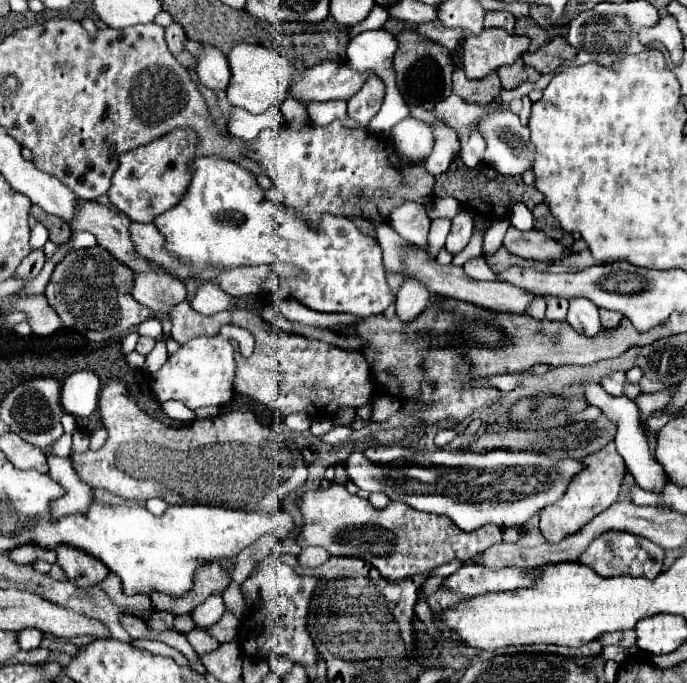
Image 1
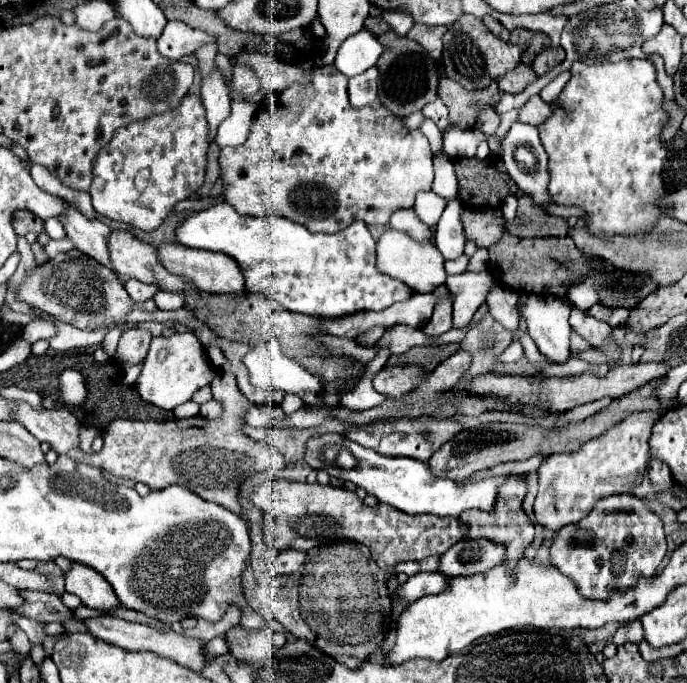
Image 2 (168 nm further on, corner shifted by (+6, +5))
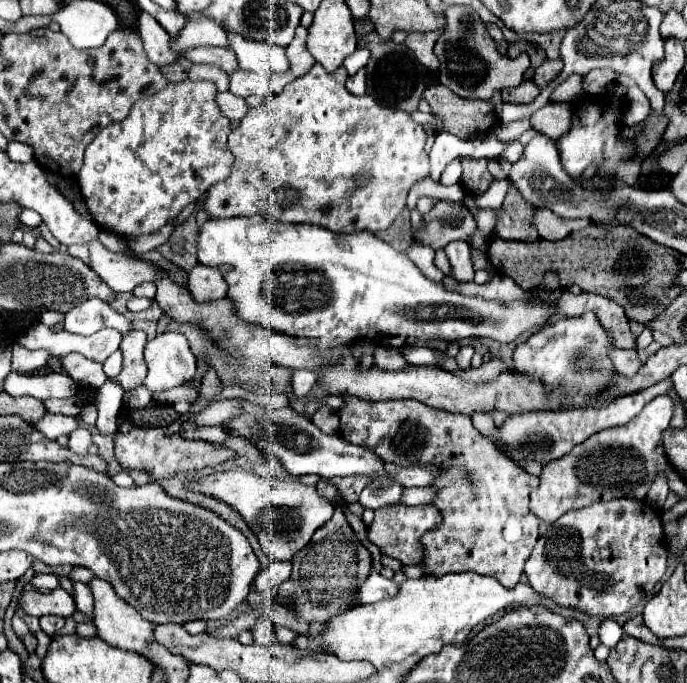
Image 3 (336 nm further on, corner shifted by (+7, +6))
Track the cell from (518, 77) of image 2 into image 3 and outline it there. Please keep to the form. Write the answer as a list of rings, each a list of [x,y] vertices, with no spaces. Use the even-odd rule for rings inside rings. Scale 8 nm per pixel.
[[[523,80],[517,88],[507,88],[501,90],[503,102],[511,102],[511,104],[529,104],[537,98],[539,88],[533,84],[533,80]]]

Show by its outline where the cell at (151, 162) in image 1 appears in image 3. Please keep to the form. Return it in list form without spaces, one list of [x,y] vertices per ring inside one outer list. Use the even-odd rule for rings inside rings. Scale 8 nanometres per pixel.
[[[209,80],[171,82],[153,96],[137,100],[129,116],[105,126],[87,146],[83,166],[77,172],[77,184],[95,224],[121,238],[153,234],[173,220],[187,204],[197,202],[213,184],[225,180],[233,166],[233,154],[227,150],[231,120],[221,114],[215,102],[217,86]]]

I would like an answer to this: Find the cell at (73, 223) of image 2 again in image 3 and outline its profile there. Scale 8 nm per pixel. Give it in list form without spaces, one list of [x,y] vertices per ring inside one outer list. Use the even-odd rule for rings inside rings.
[[[99,240],[89,244],[91,266],[105,280],[113,292],[133,292],[141,282],[155,282],[163,276],[161,268],[151,262],[133,260],[115,252],[109,252]]]

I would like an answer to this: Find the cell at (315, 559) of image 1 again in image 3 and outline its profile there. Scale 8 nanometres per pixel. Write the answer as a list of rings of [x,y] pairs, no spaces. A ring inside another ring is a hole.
[[[271,562],[265,570],[261,570],[255,576],[253,586],[257,588],[257,592],[261,594],[273,594],[271,588],[279,586],[281,582],[285,582],[291,576],[291,562]]]

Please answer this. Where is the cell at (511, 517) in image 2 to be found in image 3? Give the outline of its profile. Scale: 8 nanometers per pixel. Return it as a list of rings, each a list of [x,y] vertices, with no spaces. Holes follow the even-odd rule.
[[[343,394],[343,400],[345,406],[337,414],[341,422],[339,434],[347,442],[373,450],[383,462],[393,462],[399,466],[435,464],[437,468],[445,470],[437,474],[435,482],[431,484],[433,488],[437,488],[435,506],[441,512],[443,522],[437,528],[427,530],[419,540],[423,546],[423,560],[419,564],[423,566],[425,576],[477,572],[497,578],[505,588],[515,588],[523,574],[523,564],[539,538],[539,518],[529,510],[529,494],[533,488],[539,486],[539,478],[527,474],[513,460],[509,460],[495,444],[485,440],[471,424],[471,418],[465,414],[437,410],[417,400],[369,402],[349,394]]]

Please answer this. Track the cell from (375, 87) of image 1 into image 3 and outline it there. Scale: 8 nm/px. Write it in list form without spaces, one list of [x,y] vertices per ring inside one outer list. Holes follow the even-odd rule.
[[[363,68],[357,74],[353,74],[353,76],[347,78],[347,90],[351,94],[357,94],[357,96],[365,94],[365,86],[367,86],[367,82],[365,82],[365,70]]]

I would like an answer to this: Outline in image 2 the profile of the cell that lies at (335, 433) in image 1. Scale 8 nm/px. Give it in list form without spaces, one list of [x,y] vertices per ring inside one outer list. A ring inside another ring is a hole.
[[[254,405],[244,419],[250,427],[278,427],[284,417],[286,415],[278,405]]]

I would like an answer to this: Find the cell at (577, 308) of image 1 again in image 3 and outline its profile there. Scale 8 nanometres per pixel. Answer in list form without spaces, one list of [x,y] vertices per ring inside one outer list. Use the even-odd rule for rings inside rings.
[[[613,348],[613,350],[609,352],[609,358],[611,358],[615,370],[617,370],[621,376],[625,376],[625,378],[633,378],[633,376],[639,372],[639,368],[643,366],[641,360],[639,360],[639,356],[637,356],[637,350]]]

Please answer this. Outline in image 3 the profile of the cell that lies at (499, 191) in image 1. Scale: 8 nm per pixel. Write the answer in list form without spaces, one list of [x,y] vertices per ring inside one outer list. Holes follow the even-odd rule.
[[[463,158],[463,176],[461,176],[461,186],[465,188],[467,194],[481,194],[489,188],[493,178],[487,172],[487,160],[475,160],[475,158]]]

